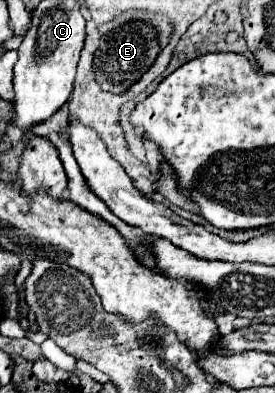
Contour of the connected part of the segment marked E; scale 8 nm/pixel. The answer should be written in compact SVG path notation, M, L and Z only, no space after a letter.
M133 21L123 27L117 27L113 33L103 35L99 41L99 49L95 51L93 57L93 71L95 71L95 81L101 83L103 91L111 91L115 95L125 93L135 81L141 79L141 75L153 65L157 59L161 47L157 41L157 31L149 27L143 21Z

